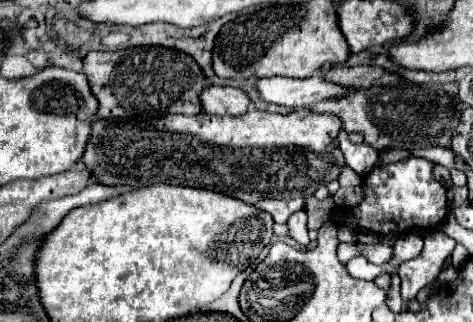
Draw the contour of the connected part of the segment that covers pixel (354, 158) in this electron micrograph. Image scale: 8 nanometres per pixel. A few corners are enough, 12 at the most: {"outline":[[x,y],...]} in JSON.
{"outline":[[340,133],[340,147],[346,163],[358,175],[368,175],[378,153],[366,143],[350,143]]}

